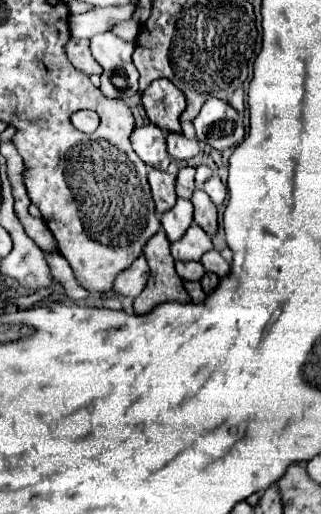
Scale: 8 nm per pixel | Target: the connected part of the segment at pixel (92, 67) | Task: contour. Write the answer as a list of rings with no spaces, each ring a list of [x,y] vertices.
[[[70,39],[68,41],[68,45],[66,45],[66,55],[68,55],[68,59],[70,59],[70,63],[78,69],[78,71],[82,71],[82,73],[86,73],[86,75],[100,75],[102,73],[102,67],[98,65],[98,61],[92,57],[92,53],[90,53],[90,41],[88,39],[82,39],[82,41],[78,41],[78,39]]]

